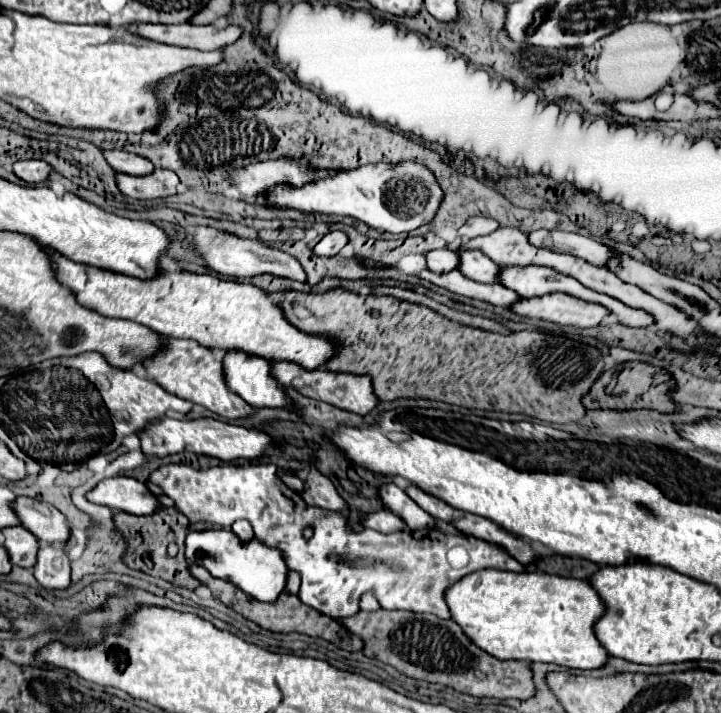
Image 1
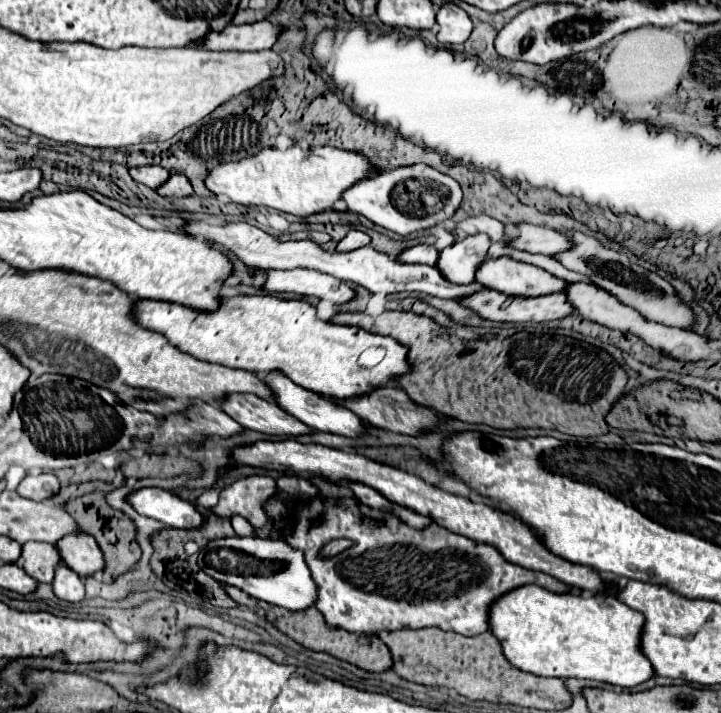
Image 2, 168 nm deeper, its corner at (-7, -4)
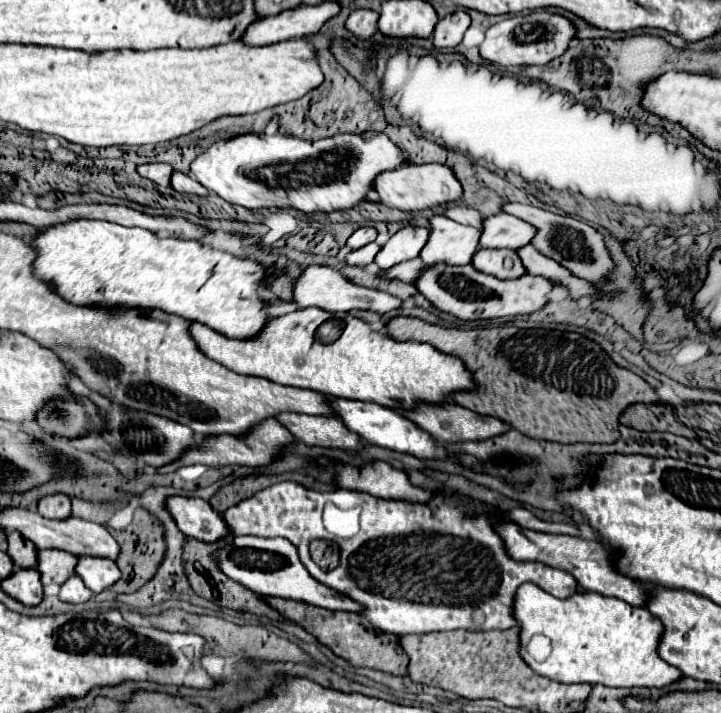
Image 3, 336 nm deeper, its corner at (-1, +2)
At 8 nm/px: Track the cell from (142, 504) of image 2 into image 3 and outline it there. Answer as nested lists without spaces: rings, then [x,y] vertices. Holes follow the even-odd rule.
[[[174,496],[168,500],[168,510],[188,538],[216,542],[224,540],[230,532],[224,516],[218,514],[206,500]]]

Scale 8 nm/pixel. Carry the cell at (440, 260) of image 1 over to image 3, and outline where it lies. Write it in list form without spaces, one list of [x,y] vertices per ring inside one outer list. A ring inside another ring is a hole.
[[[406,226],[398,230],[376,254],[374,262],[378,264],[380,270],[388,270],[400,262],[416,258],[428,240],[428,234],[430,232],[426,228],[418,228],[418,226]]]

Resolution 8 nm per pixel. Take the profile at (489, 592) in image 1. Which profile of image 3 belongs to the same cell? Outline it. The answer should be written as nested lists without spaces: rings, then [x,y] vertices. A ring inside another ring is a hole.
[[[526,582],[518,588],[514,616],[522,626],[522,658],[534,672],[556,682],[604,684],[610,688],[664,688],[682,678],[678,668],[658,656],[664,624],[646,608],[636,608],[624,600],[596,592],[578,592],[568,600],[558,600],[536,584]],[[534,634],[544,634],[552,640],[552,654],[544,662],[536,662],[524,648]]]

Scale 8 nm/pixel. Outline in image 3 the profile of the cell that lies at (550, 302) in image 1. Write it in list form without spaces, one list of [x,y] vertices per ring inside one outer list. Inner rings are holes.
[[[434,264],[434,268],[426,268],[426,272],[422,272],[414,288],[440,312],[448,312],[460,320],[488,320],[540,310],[548,302],[548,292],[552,290],[552,284],[546,278],[532,274],[524,274],[516,280],[498,280],[494,276],[478,272],[470,264]]]

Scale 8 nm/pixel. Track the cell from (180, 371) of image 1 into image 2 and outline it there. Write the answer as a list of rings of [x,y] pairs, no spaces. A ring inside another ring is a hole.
[[[228,394],[228,398],[224,398],[224,406],[218,406],[218,408],[224,410],[240,426],[258,430],[264,434],[298,436],[298,434],[312,432],[312,428],[292,418],[276,404],[256,398],[252,394]]]

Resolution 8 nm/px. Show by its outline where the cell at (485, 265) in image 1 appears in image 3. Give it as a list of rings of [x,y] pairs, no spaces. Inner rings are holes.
[[[430,216],[430,238],[426,250],[420,252],[424,264],[470,264],[474,252],[478,250],[480,230],[472,226],[462,226],[446,216]]]

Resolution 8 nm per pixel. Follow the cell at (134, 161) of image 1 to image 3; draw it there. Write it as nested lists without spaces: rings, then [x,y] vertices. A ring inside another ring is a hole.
[[[142,164],[138,166],[138,174],[160,184],[160,186],[170,186],[170,176],[174,168],[170,164]]]

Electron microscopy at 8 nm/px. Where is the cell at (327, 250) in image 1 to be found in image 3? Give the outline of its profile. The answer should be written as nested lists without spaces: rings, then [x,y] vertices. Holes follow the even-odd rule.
[[[358,228],[358,230],[348,238],[346,246],[348,246],[348,250],[358,250],[358,248],[374,242],[376,236],[378,236],[378,234],[376,234],[374,228]]]

